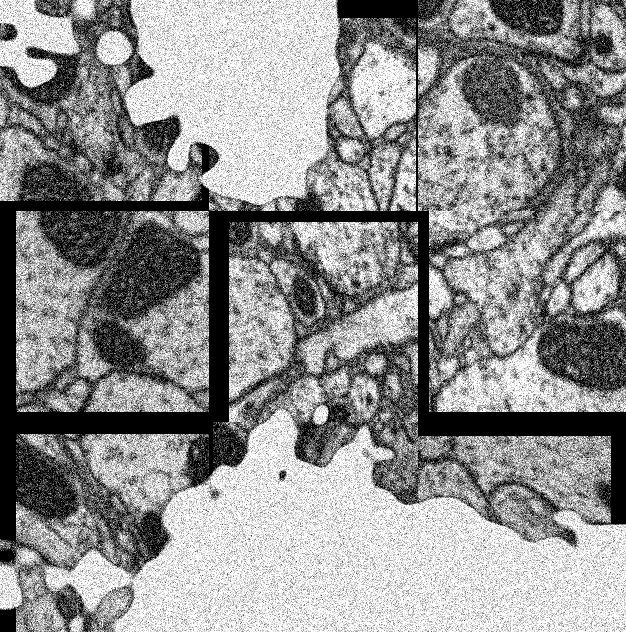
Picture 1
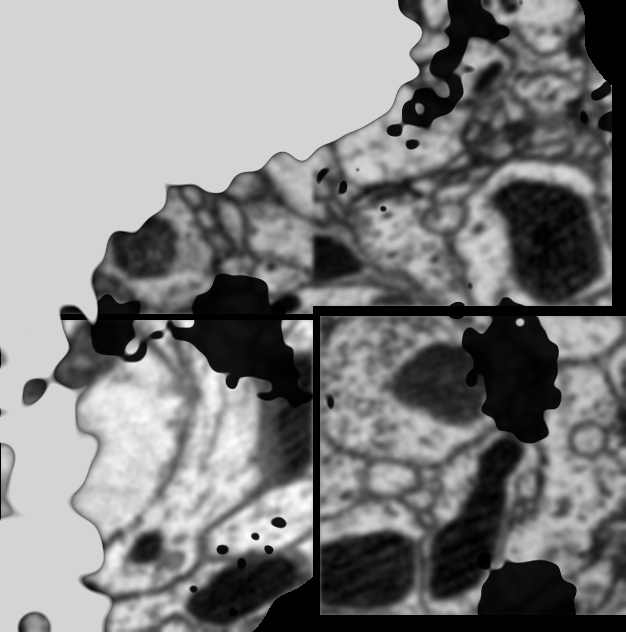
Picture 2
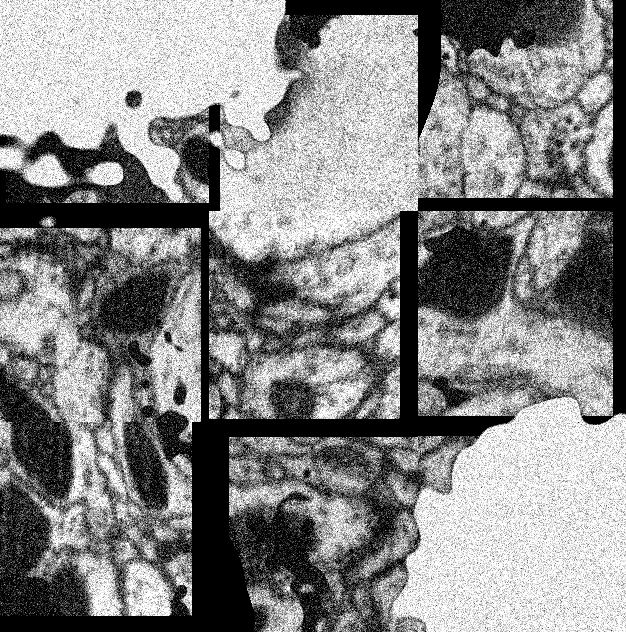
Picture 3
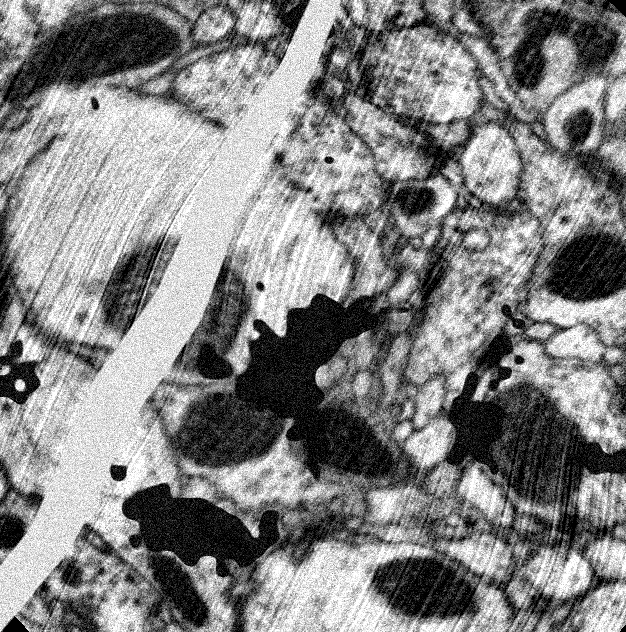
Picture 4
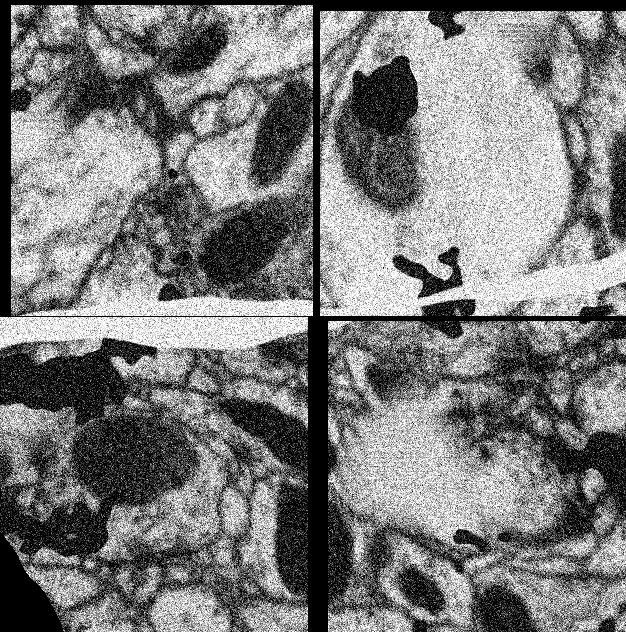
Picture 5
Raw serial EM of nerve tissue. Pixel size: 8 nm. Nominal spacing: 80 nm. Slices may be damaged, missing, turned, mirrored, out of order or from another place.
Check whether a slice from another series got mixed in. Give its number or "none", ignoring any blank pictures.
1

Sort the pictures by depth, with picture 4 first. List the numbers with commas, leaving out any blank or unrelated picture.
4, 5, 3, 2

